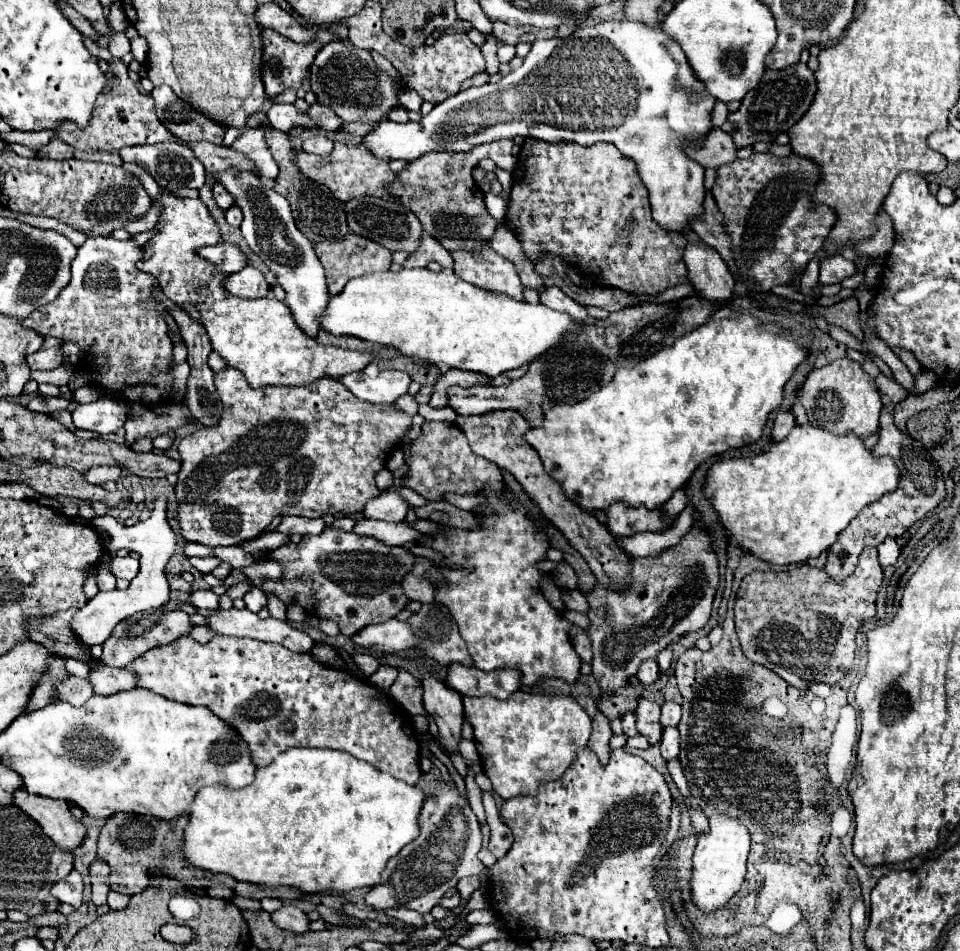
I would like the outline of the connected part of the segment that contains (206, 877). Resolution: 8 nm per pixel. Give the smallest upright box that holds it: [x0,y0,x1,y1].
[98,814,236,894]

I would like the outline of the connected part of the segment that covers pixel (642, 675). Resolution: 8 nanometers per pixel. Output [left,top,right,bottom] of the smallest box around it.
[636,660,660,684]

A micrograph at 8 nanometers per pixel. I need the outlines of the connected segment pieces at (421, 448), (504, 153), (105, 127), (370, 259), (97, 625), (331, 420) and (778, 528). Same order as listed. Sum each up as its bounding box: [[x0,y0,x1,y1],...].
[[404,422,502,500],[392,140,517,252],[56,58,176,150],[314,232,392,294],[72,498,178,644],[176,368,412,546],[704,424,900,564]]

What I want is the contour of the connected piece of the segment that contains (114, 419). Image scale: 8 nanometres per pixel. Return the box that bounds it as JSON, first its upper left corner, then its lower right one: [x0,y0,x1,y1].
[72,396,126,434]

